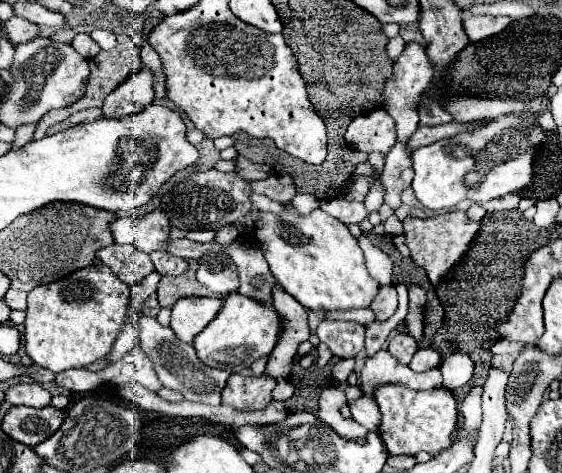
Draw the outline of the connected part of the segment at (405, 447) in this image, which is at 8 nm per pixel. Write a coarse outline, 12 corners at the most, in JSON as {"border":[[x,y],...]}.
{"border":[[378,386],[390,454],[440,454],[458,422],[450,390]]}

